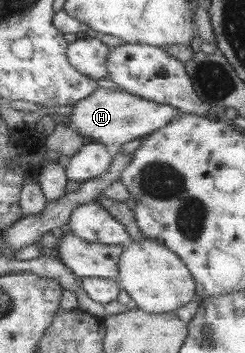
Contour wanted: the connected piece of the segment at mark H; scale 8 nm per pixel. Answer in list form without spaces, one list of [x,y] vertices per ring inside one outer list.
[[[104,89],[98,90],[88,98],[76,103],[69,115],[70,126],[85,137],[90,137],[92,143],[102,143],[111,148],[126,144],[134,138],[142,138],[160,130],[168,123],[178,118],[180,110],[171,104],[160,104],[133,95],[131,92]]]

